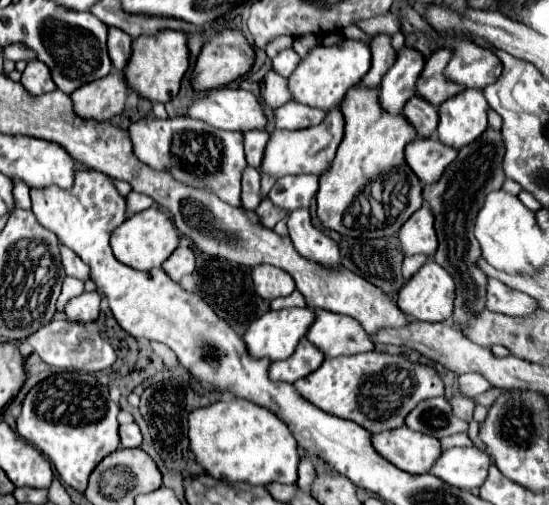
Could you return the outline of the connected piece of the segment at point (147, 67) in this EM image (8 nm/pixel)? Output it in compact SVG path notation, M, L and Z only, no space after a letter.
M160 30L160 32L152 34L150 40L152 40L150 44L154 44L154 52L142 52L144 36L134 40L134 46L132 46L134 52L132 52L132 58L128 60L124 74L126 74L132 90L136 90L138 94L142 94L148 100L166 104L172 98L176 98L176 94L180 90L180 82L190 66L188 38L186 38L186 34L180 34L180 30Z

